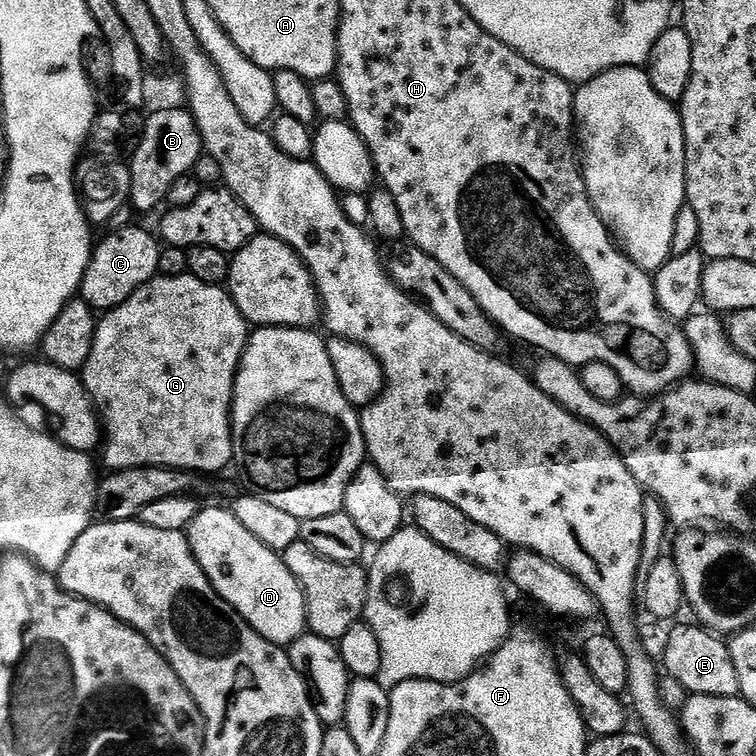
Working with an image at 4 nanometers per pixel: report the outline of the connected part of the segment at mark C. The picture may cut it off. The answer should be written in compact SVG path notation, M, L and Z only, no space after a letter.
M120 228L92 249L86 274L80 283L79 295L93 310L117 308L130 294L149 284L159 273L159 256L162 244L144 228Z

